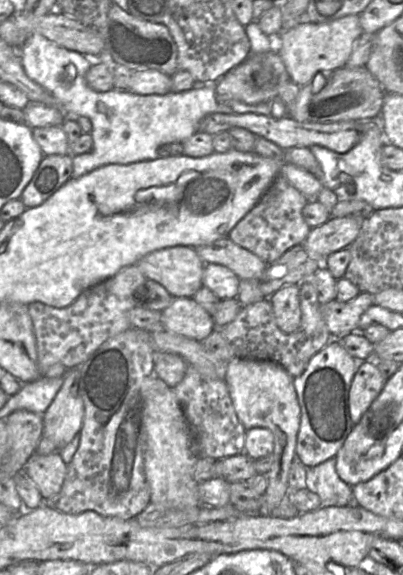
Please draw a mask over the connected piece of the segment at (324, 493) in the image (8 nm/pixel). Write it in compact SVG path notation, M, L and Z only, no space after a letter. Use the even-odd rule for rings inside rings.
M331 458L315 467L306 467L306 489L319 496L322 507L356 505L352 487L340 479L335 466L336 460Z

